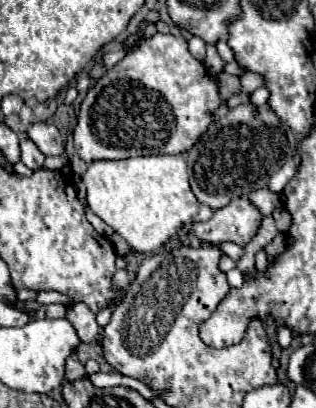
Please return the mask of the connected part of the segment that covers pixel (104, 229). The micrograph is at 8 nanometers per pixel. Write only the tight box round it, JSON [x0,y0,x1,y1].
[85,207,114,239]

